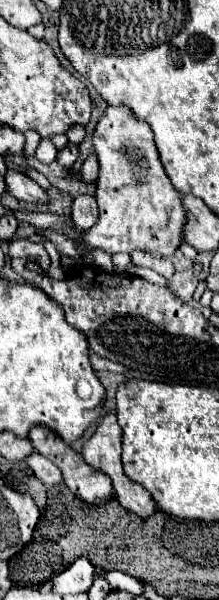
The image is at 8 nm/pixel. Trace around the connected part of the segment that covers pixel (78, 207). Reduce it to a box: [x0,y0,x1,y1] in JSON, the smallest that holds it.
[71,196,97,230]

